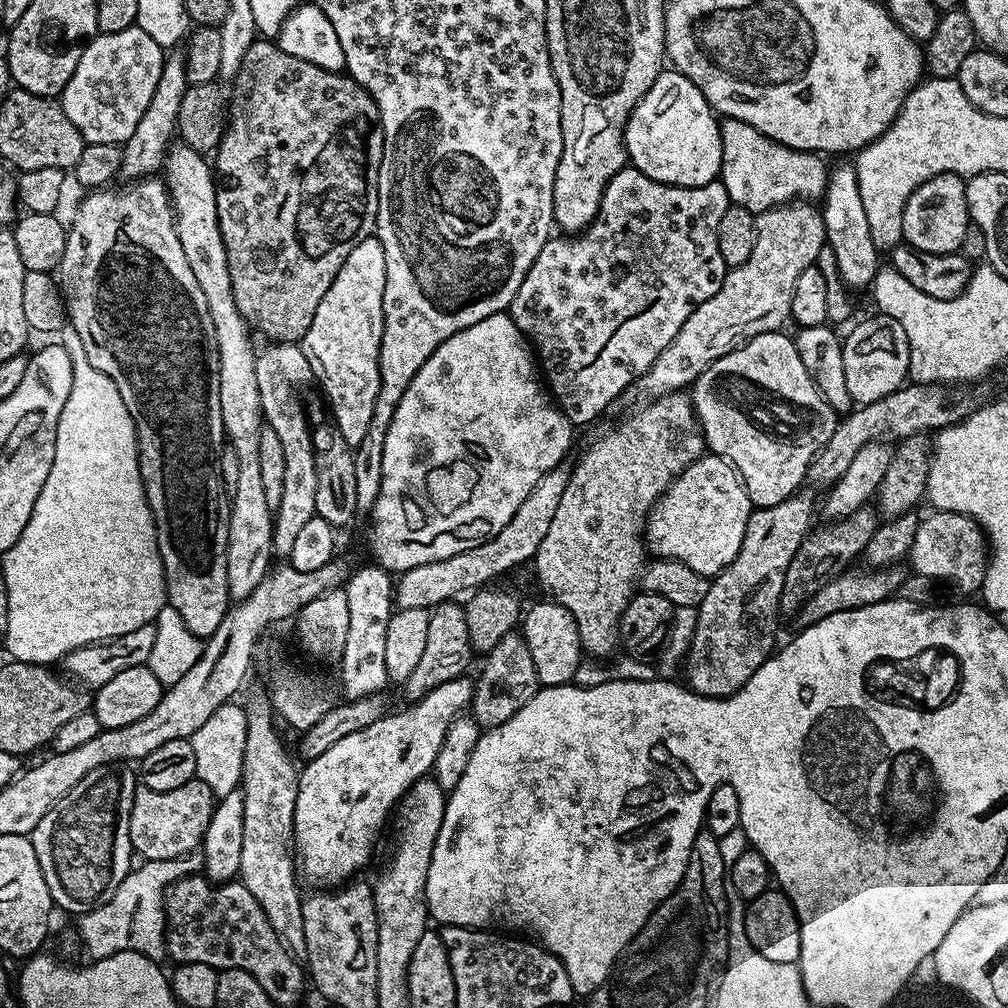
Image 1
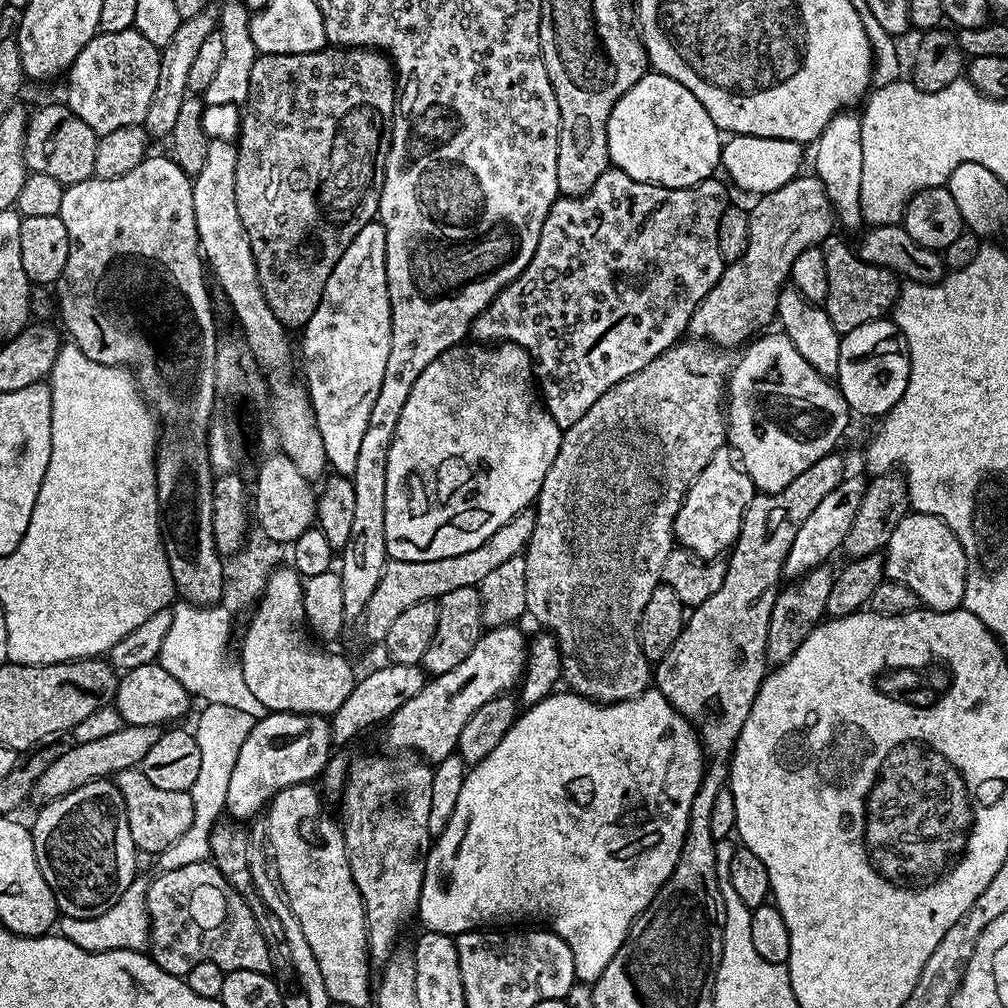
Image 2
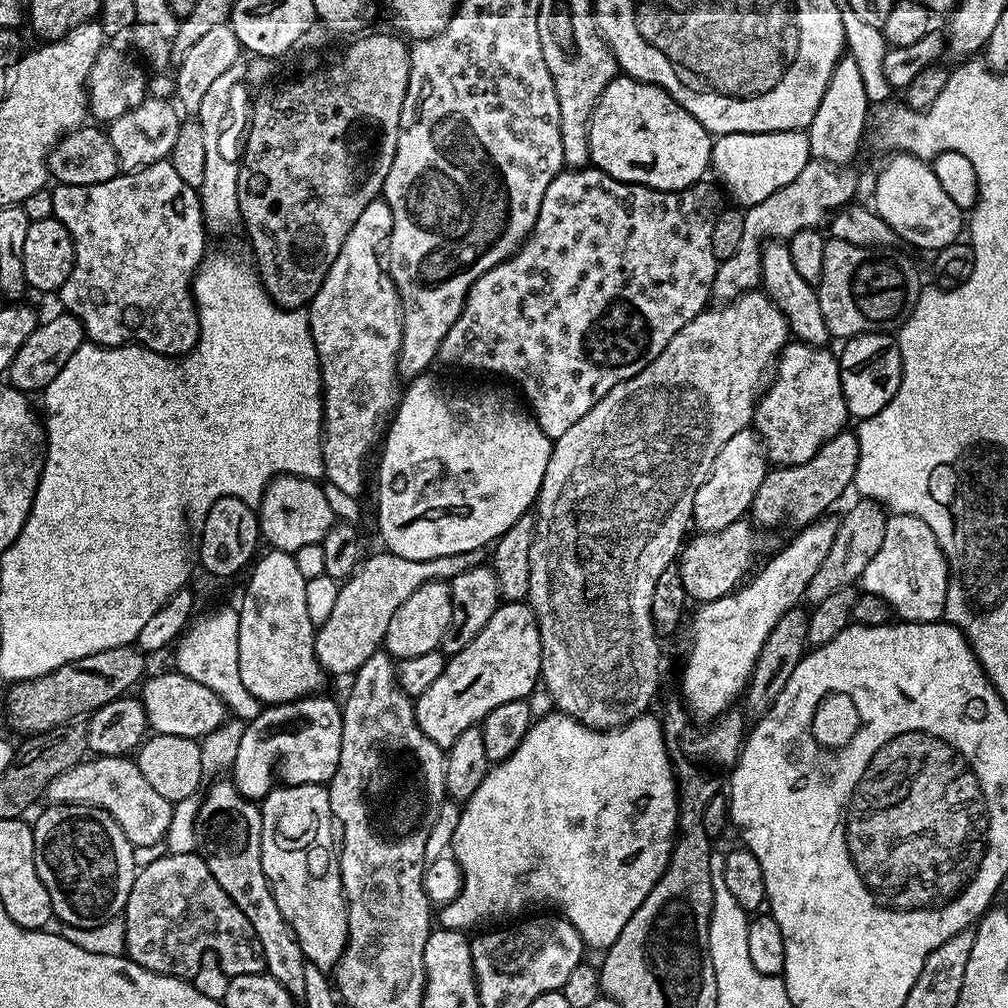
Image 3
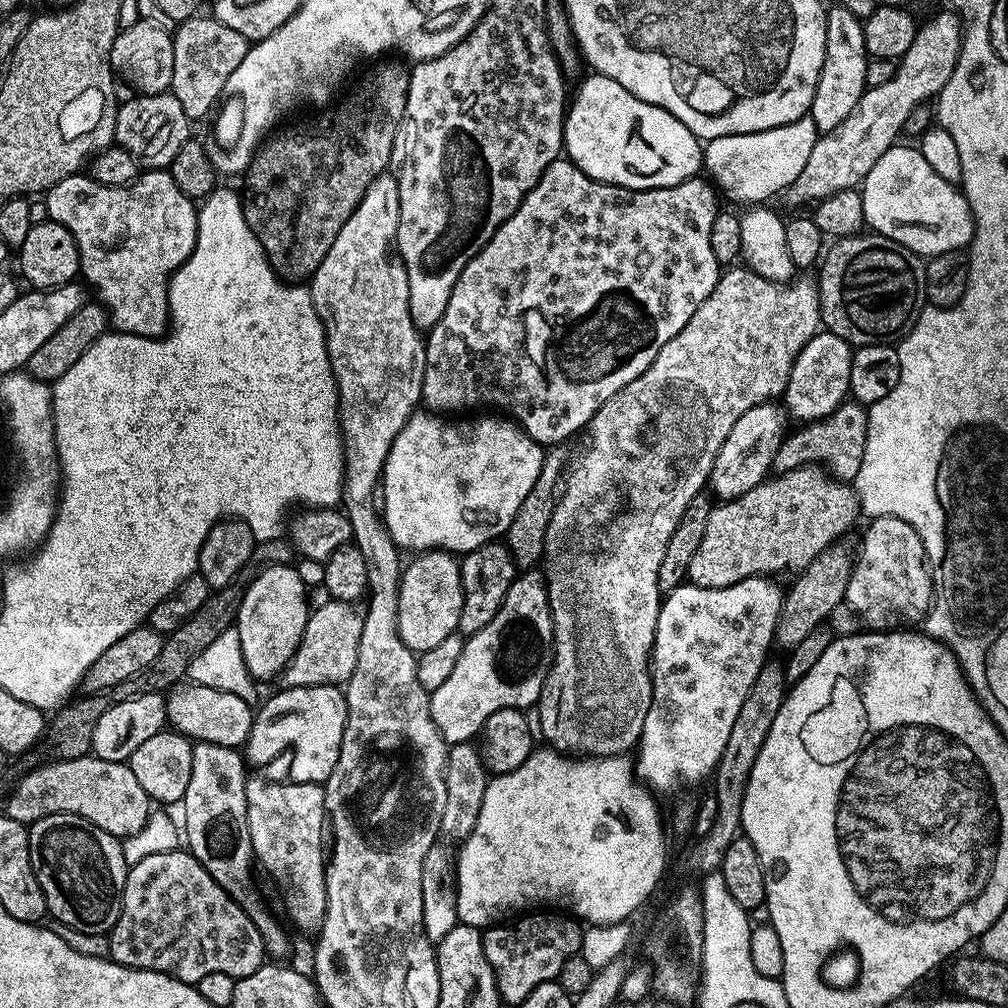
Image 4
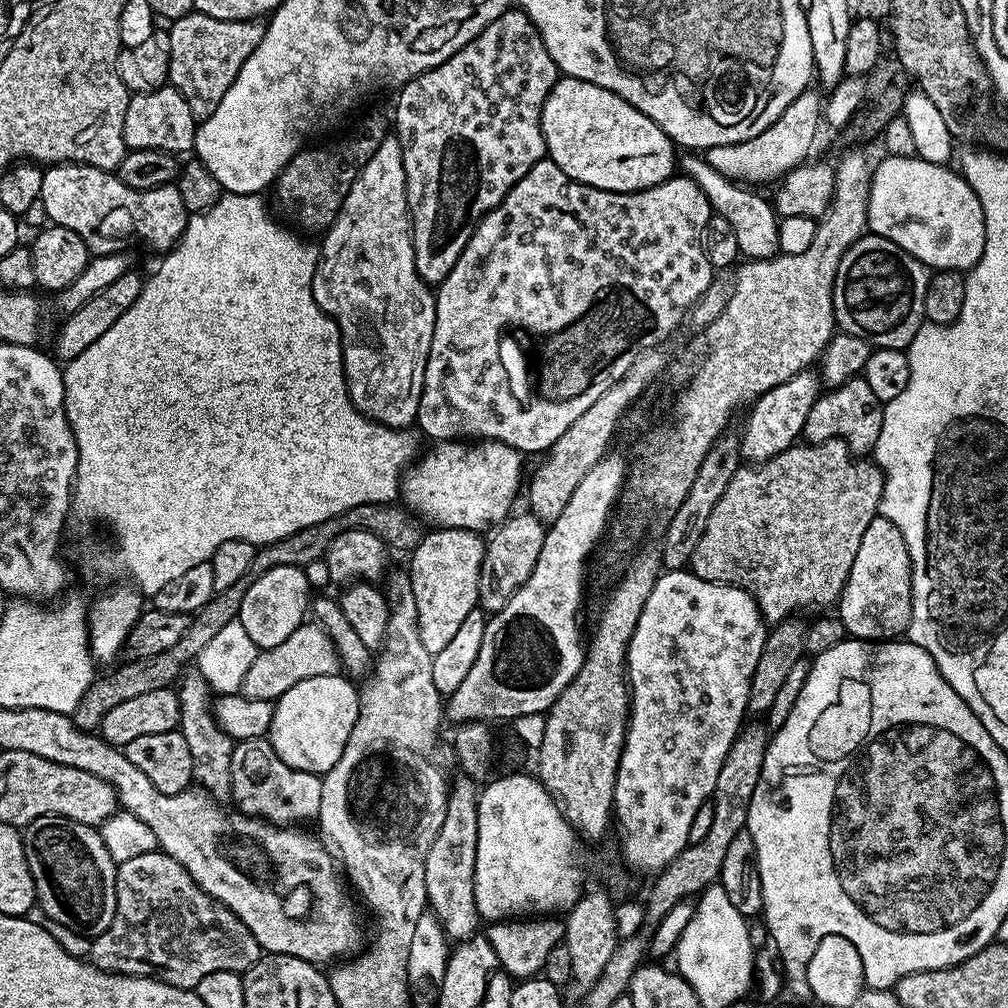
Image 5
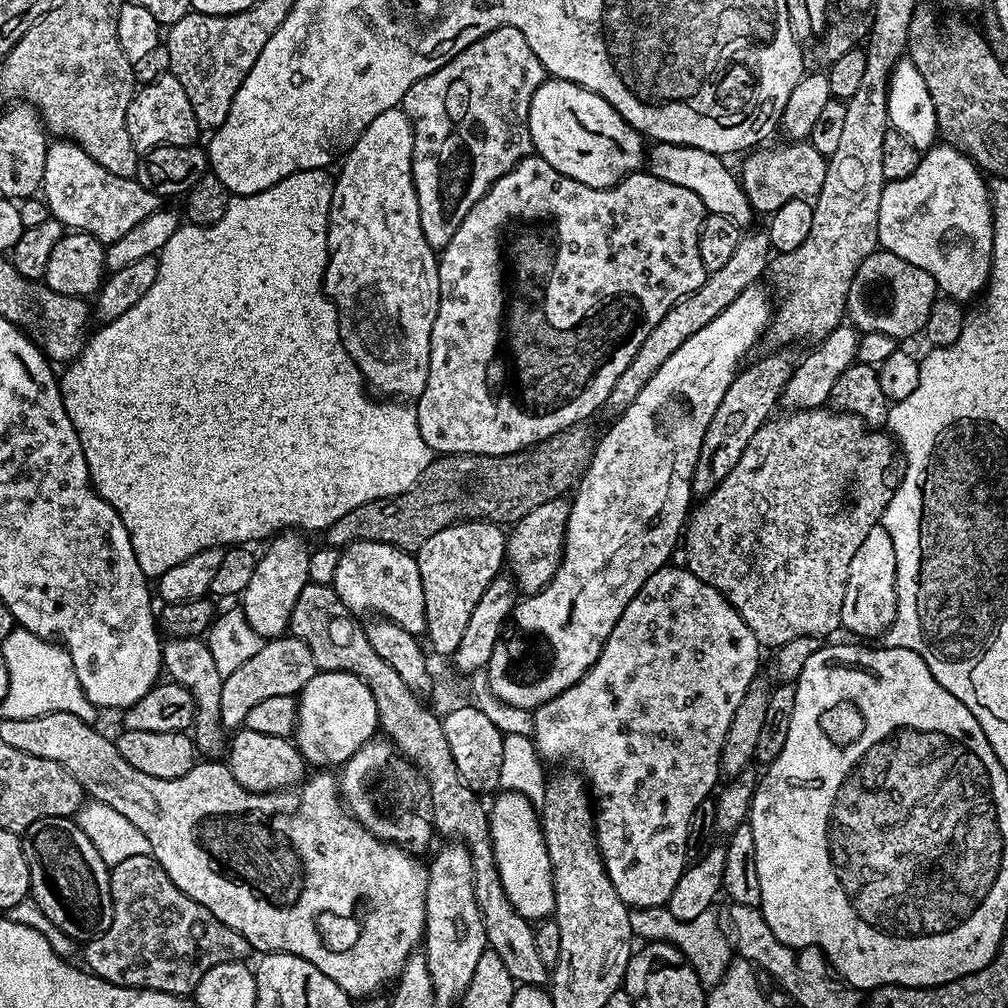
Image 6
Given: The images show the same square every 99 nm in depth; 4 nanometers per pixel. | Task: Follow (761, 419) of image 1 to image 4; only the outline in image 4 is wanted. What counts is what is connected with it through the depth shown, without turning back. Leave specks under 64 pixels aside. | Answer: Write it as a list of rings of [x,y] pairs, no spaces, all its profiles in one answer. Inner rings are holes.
[[[821,330],[817,332],[798,354],[794,366],[790,370],[788,385],[784,388],[783,407],[787,415],[796,422],[821,420],[826,418],[839,404],[845,403],[851,386],[851,362],[853,345],[833,332]]]

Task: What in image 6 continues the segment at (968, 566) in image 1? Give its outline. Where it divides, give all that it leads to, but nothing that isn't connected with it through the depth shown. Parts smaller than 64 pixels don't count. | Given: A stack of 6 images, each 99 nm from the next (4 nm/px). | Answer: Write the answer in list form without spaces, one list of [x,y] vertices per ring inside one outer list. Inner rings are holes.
[[[877,526],[866,534],[862,546],[850,561],[850,574],[846,582],[846,598],[842,598],[840,628],[853,632],[853,637],[883,637],[896,617],[896,559],[894,542],[883,526]]]

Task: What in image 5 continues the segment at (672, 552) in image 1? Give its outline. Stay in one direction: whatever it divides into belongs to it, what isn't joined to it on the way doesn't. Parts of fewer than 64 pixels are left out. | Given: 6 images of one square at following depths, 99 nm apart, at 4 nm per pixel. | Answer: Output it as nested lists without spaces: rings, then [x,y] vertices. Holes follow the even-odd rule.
[[[815,371],[799,372],[794,378],[782,382],[782,386],[774,386],[774,390],[766,390],[751,405],[752,413],[744,424],[744,432],[739,433],[740,454],[745,461],[753,465],[764,464],[770,458],[782,454],[801,439],[806,424],[806,414],[810,414],[810,406],[819,398],[822,381]]]

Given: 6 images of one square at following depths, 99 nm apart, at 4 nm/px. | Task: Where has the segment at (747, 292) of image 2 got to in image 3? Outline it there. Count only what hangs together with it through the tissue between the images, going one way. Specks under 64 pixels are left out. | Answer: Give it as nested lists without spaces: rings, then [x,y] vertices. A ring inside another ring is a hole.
[[[809,159],[806,166],[802,166],[802,174],[798,174],[798,178],[794,178],[794,182],[790,182],[782,190],[774,190],[774,194],[770,194],[770,198],[751,205],[744,212],[744,225],[742,226],[742,242],[738,246],[738,250],[730,258],[719,261],[716,269],[716,277],[712,283],[712,295],[717,301],[727,302],[736,299],[741,292],[750,292],[761,287],[760,282],[760,253],[762,245],[765,242],[775,238],[777,241],[784,242],[791,238],[794,234],[798,234],[807,228],[819,229],[820,223],[827,221],[832,213],[838,208],[843,208],[846,204],[853,203],[856,192],[856,172],[855,167],[835,164],[826,160]]]

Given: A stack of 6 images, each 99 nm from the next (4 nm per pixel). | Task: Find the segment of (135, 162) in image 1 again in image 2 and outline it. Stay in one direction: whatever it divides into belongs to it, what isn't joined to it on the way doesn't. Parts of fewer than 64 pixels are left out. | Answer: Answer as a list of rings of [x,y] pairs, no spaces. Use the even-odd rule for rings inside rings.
[[[209,6],[206,10],[202,10],[202,14],[196,14],[194,18],[181,21],[169,44],[162,48],[158,66],[158,83],[154,89],[154,98],[150,98],[150,110],[146,110],[146,118],[142,125],[149,137],[171,137],[182,102],[190,94],[188,91],[190,69],[198,58],[198,49],[202,47],[202,42],[206,38],[210,38],[212,32],[217,31],[219,19],[219,7]]]

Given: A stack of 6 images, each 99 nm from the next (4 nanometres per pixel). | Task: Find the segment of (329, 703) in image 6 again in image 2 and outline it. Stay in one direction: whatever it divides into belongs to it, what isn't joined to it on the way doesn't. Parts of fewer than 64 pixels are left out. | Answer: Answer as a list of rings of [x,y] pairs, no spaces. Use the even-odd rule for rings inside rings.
[[[268,712],[261,715],[253,723],[250,738],[242,742],[242,750],[238,750],[238,762],[234,762],[234,771],[230,773],[230,783],[226,790],[224,807],[227,815],[237,822],[248,822],[255,812],[260,813],[282,788],[290,784],[306,784],[323,773],[328,765],[330,753],[333,751],[332,725],[323,716],[307,716],[293,712]]]

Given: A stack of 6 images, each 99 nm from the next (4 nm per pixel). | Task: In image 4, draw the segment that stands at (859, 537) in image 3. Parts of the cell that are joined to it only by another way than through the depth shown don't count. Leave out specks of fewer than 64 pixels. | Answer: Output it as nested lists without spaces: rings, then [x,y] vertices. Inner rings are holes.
[[[837,542],[829,546],[814,562],[810,562],[795,577],[792,589],[784,592],[784,601],[780,607],[780,617],[776,623],[776,634],[774,637],[775,647],[783,650],[791,650],[806,638],[816,628],[821,627],[827,621],[834,606],[844,603],[846,586],[854,567],[854,556],[850,551],[843,548],[843,543]]]

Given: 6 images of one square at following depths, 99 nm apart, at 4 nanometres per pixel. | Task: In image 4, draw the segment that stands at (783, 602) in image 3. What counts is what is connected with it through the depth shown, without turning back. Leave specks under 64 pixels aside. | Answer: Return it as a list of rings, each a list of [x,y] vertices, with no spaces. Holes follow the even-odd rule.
[[[751,576],[725,588],[703,588],[691,582],[685,582],[661,599],[650,665],[652,670],[652,701],[650,702],[650,710],[646,710],[646,722],[642,726],[640,743],[634,752],[636,779],[653,793],[676,792],[683,786],[684,780],[688,784],[696,784],[699,780],[706,779],[707,776],[709,779],[715,773],[716,764],[722,758],[722,750],[726,750],[726,742],[730,739],[730,730],[734,730],[734,718],[738,718],[738,710],[742,710],[742,702],[746,702],[746,698],[750,694],[750,686],[754,686],[754,678],[758,678],[762,666],[769,659],[768,647],[771,649],[774,644],[776,623],[784,601],[784,592],[775,584],[776,582],[775,579],[766,576]]]

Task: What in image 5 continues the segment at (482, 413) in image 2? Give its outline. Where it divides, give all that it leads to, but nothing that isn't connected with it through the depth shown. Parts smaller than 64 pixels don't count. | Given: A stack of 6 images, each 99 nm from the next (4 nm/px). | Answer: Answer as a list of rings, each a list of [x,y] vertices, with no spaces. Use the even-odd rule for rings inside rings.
[[[442,440],[431,447],[400,481],[403,507],[425,525],[436,528],[461,528],[484,534],[503,524],[513,511],[516,495],[522,492],[520,479],[524,476],[525,457],[519,449],[497,440]]]

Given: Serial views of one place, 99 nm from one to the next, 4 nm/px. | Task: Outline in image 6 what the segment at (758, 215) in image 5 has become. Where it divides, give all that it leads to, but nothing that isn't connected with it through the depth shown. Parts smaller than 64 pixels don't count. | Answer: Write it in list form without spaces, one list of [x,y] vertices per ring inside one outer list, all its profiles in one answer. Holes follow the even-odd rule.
[[[656,142],[646,152],[646,168],[653,176],[674,182],[674,186],[686,186],[686,190],[694,190],[711,215],[730,218],[730,222],[734,222],[741,230],[747,229],[754,217],[754,209],[746,198],[737,173],[733,169],[731,172],[720,160],[723,159],[715,152],[698,150],[685,144]]]

